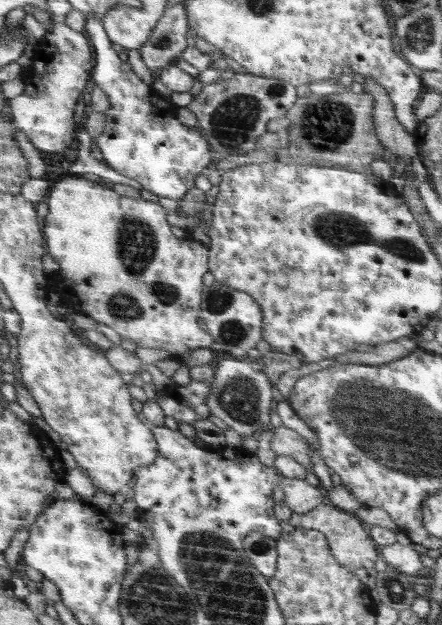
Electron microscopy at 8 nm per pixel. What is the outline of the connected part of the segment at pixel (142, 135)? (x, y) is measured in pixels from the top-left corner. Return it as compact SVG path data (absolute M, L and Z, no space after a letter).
M98 16L86 18L85 35L96 52L93 70L95 85L108 96L110 105L105 111L104 131L94 144L100 147L105 162L122 176L137 180L142 188L159 197L179 201L194 187L194 177L212 161L211 147L200 135L198 128L184 126L170 113L173 105L156 97L152 89L132 71L130 64L112 46Z

